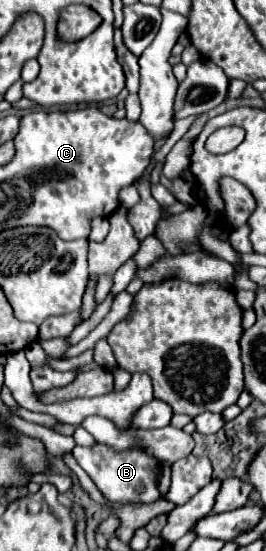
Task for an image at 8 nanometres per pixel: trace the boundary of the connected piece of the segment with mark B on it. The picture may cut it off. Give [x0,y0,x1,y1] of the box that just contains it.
[72,442,162,502]

